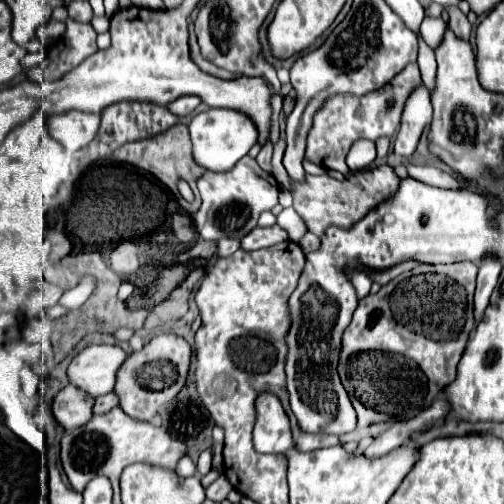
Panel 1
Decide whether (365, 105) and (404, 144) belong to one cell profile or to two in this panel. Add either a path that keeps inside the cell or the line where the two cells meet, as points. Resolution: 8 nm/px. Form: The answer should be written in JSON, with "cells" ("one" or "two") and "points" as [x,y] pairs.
{"cells":"two","points":[[392,138],[395,137],[400,129],[401,113],[407,97],[410,95],[410,92],[414,91],[414,88],[423,83]]}

